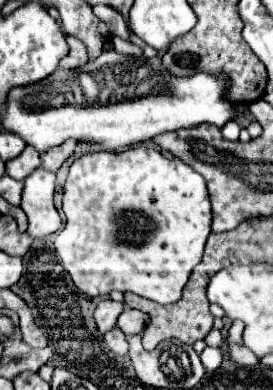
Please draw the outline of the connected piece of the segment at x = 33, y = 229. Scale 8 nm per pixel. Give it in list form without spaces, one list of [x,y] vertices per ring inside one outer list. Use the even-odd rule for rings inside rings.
[[[38,167],[24,181],[22,209],[28,215],[28,235],[34,239],[44,239],[56,233],[62,225],[62,219],[54,207],[54,183],[56,175]]]

